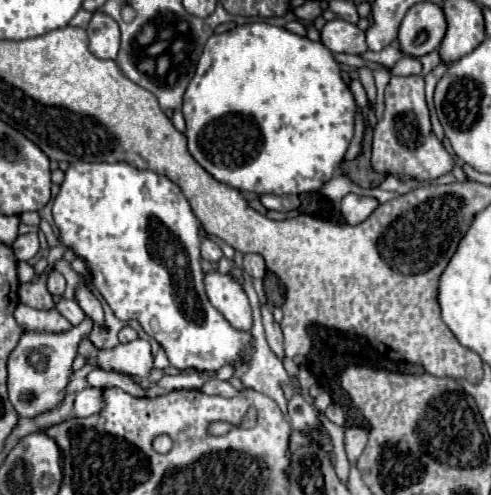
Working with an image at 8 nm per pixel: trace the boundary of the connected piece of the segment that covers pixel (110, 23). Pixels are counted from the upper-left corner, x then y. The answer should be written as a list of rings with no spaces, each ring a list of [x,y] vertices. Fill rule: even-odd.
[[[94,12],[88,26],[88,40],[90,40],[90,52],[94,56],[114,60],[120,50],[118,24],[108,14]]]

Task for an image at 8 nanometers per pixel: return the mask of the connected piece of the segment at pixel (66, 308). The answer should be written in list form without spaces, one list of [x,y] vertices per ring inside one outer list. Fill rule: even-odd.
[[[62,298],[56,305],[56,309],[70,324],[78,324],[84,318],[84,312],[80,312],[80,306],[73,299]]]

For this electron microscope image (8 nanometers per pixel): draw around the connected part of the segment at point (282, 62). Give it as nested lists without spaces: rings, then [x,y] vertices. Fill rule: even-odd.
[[[248,22],[248,24],[242,24],[242,26],[236,26],[228,32],[210,36],[210,40],[204,46],[202,58],[198,60],[196,74],[194,74],[194,78],[188,84],[188,90],[184,94],[182,114],[186,118],[186,138],[188,138],[190,154],[216,180],[220,180],[224,184],[230,184],[232,188],[250,190],[250,192],[256,192],[256,194],[264,194],[264,192],[304,194],[304,192],[320,190],[322,184],[326,184],[332,178],[334,170],[340,166],[340,162],[342,162],[342,158],[344,158],[344,154],[350,146],[350,140],[354,136],[356,102],[354,102],[354,96],[352,96],[350,88],[346,86],[346,82],[340,76],[340,64],[336,62],[334,54],[322,42],[312,42],[306,36],[298,36],[294,32],[288,32],[286,28],[278,28],[278,26],[272,26],[272,24],[266,24],[266,22]]]

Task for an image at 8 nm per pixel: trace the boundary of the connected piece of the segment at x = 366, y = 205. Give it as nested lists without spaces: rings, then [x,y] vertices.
[[[346,194],[342,200],[342,216],[348,224],[360,224],[374,212],[376,206],[378,206],[378,200],[374,200],[374,198]]]

